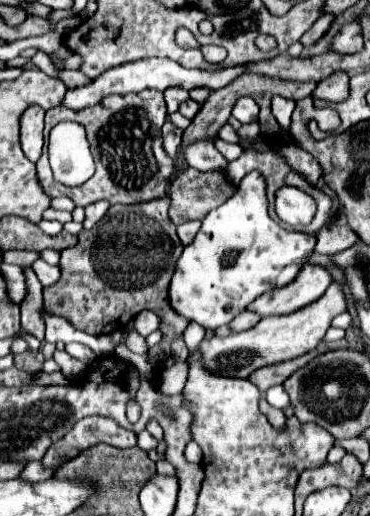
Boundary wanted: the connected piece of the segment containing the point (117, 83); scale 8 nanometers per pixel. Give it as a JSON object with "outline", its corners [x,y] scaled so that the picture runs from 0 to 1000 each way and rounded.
{"outline":[[[389,112],[389,116],[368,116],[368,120],[346,120],[314,132],[297,132],[286,140],[276,140],[270,147],[259,147],[254,155],[243,155],[227,167],[205,167],[205,171],[184,171],[173,190],[168,190],[168,205],[189,209],[189,213],[222,213],[238,205],[265,202],[276,190],[297,186],[297,182],[346,182],[346,178],[384,178],[395,171],[422,171],[432,178],[454,174],[454,171],[497,171],[497,174],[524,174],[524,171],[562,171],[562,174],[589,174],[616,167],[627,155],[638,155],[649,143],[665,140],[665,124],[659,128],[638,128],[638,132],[595,132],[595,136],[503,136],[492,132],[481,120],[470,116],[449,116],[449,112]]]}

